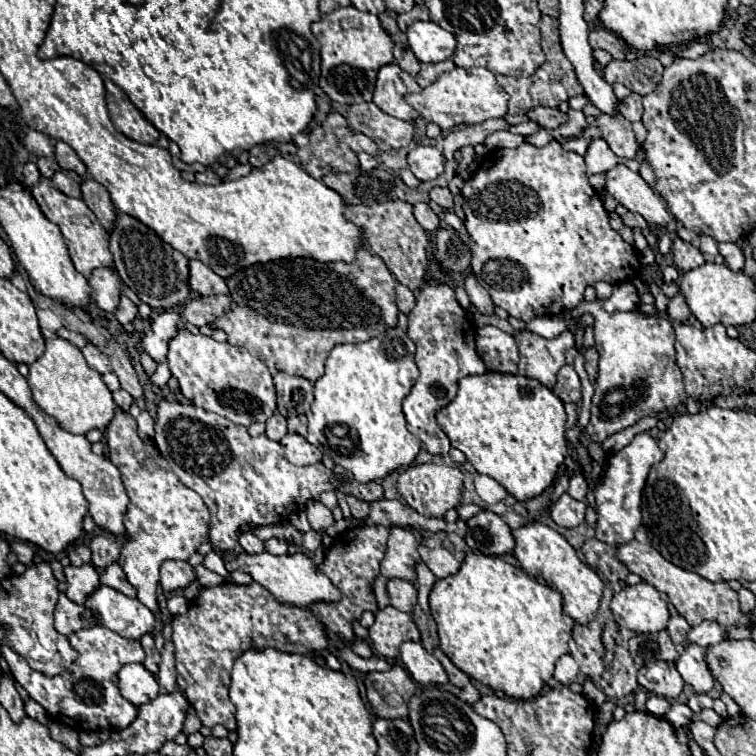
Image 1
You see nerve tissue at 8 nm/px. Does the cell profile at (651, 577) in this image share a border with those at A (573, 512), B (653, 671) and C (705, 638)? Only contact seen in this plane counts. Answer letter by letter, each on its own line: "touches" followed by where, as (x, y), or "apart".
A: apart
B: apart
C: touches (713, 621)

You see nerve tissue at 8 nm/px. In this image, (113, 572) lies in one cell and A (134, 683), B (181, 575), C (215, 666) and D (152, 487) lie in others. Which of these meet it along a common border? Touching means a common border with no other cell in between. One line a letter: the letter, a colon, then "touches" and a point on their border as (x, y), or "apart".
A: apart
B: apart
C: apart
D: touches (127, 579)

